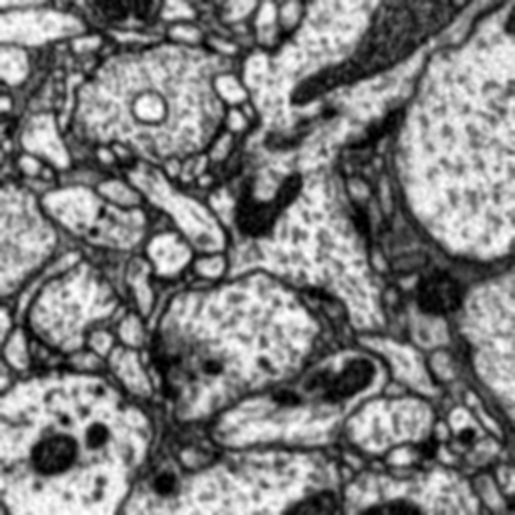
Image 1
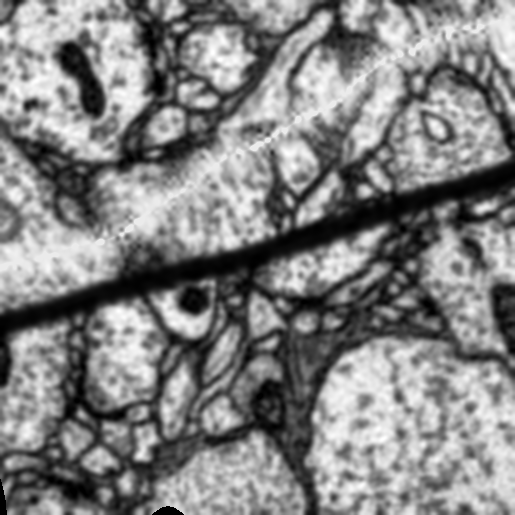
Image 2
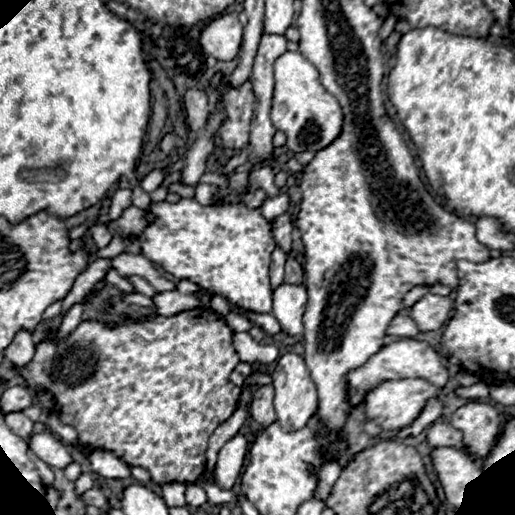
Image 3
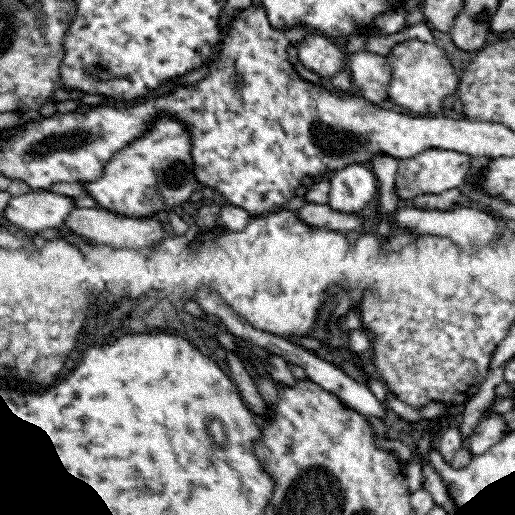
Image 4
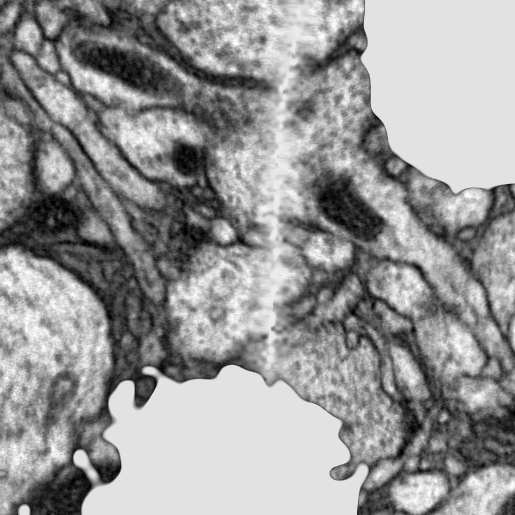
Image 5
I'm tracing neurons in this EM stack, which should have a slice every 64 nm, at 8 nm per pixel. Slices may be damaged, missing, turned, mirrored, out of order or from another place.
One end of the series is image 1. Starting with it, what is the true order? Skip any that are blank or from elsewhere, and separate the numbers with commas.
1, 2, 4, 5, 3

